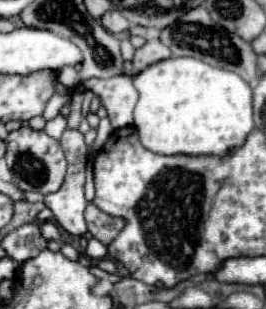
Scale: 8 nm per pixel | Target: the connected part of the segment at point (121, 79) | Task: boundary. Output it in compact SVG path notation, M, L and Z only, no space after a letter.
M114 75L110 79L90 79L82 81L82 85L100 95L114 129L132 125L132 111L138 99L138 91L134 89L132 79L128 75Z

